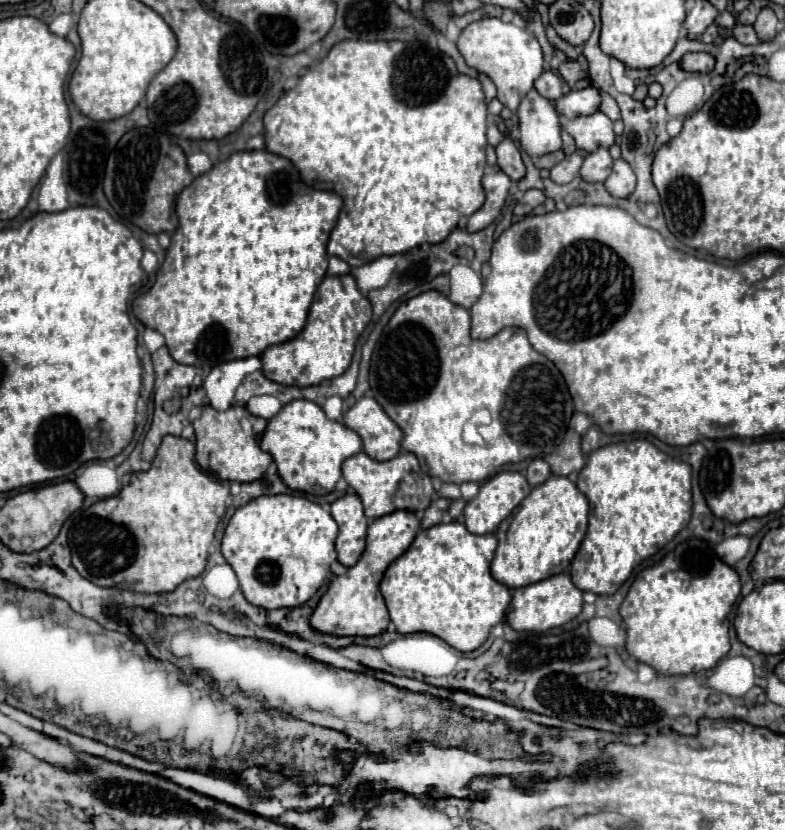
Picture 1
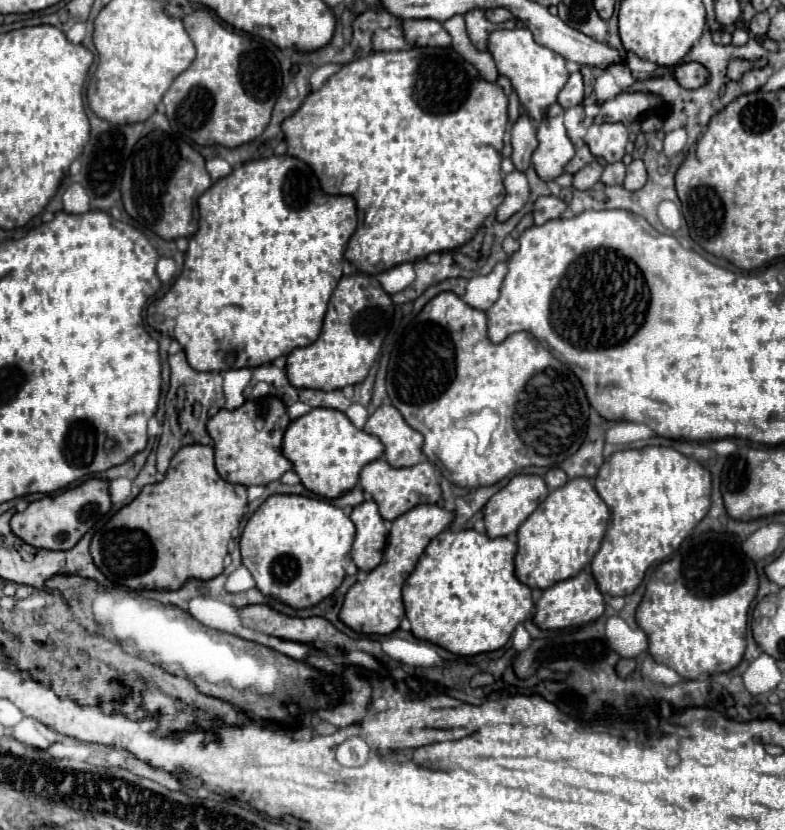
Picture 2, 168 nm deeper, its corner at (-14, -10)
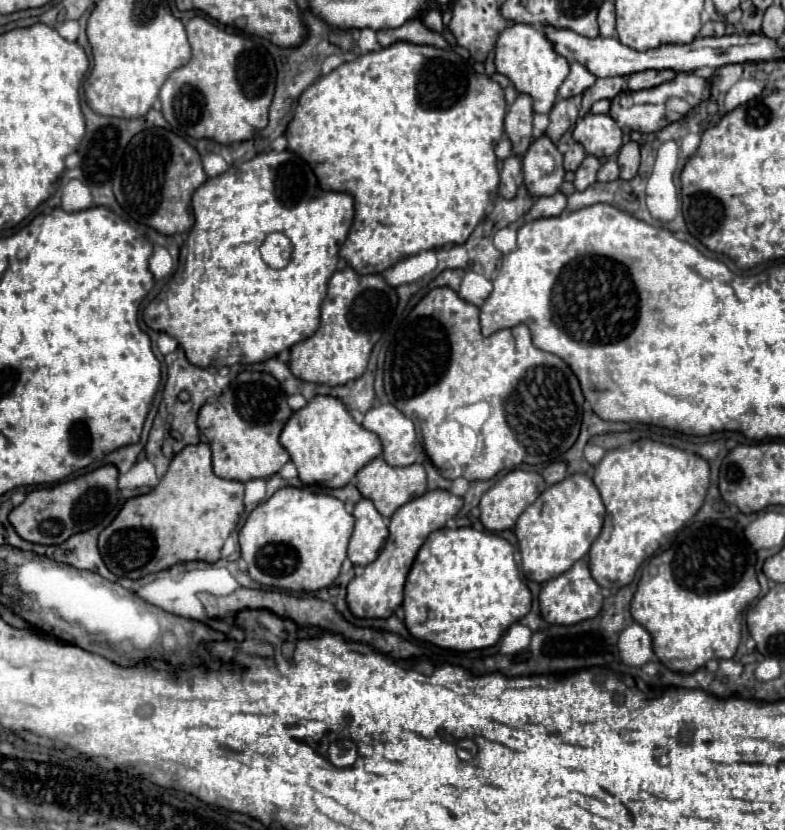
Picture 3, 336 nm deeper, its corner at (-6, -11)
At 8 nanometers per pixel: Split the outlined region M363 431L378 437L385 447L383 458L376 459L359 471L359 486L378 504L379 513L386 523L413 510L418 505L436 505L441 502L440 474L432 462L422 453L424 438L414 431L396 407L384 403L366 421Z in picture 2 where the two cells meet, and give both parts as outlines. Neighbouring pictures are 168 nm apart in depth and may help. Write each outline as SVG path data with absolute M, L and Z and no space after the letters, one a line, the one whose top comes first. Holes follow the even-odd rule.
M392 404L380 405L368 417L363 431L380 439L385 447L385 461L392 467L412 467L426 459L422 453L424 438L404 421Z
M384 457L376 459L359 471L358 485L378 504L379 513L388 524L418 505L436 505L443 499L440 474L435 465L427 459L404 468L392 467Z

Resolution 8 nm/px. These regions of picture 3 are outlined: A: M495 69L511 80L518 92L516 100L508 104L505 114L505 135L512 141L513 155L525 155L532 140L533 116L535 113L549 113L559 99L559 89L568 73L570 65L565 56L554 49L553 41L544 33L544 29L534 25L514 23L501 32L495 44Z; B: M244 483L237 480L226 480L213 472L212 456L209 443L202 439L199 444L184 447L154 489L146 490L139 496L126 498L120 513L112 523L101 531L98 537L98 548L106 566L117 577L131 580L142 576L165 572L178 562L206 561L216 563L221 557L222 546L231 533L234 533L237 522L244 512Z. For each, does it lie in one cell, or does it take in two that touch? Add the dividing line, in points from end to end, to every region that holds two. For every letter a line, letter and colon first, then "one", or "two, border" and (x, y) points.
A: two, border (518, 93), (527, 93), (531, 97), (534, 113)
B: one

